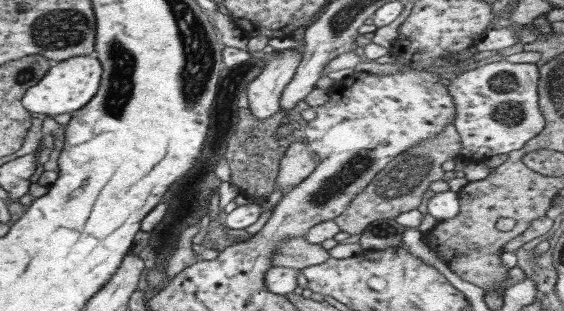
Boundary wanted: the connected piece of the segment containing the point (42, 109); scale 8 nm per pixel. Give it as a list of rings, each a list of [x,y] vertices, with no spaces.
[[[92,54],[72,56],[54,62],[37,83],[25,90],[21,97],[21,105],[29,112],[45,116],[71,113],[85,106],[93,98],[99,88],[100,78],[101,63]]]

